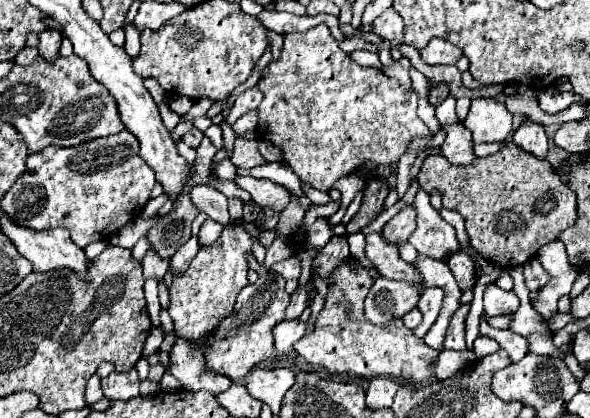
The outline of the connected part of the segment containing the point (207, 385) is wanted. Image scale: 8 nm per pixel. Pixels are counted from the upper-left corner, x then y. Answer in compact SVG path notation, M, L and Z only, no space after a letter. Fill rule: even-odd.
M175 337L175 345L169 353L169 359L171 359L169 371L173 373L173 377L179 379L185 391L191 393L207 391L217 397L219 393L231 387L231 379L205 371L203 355L201 353L191 355L191 343L187 339ZM199 373L207 373L207 375L199 375Z

